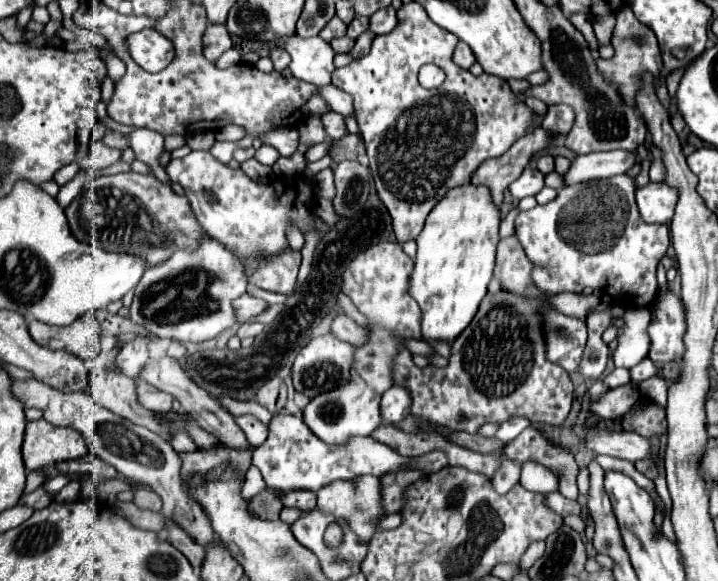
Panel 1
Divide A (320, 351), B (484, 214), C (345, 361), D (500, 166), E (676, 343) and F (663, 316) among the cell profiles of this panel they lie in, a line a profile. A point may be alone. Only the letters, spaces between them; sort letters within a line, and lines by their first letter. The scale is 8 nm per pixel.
A C
B
D
E F

